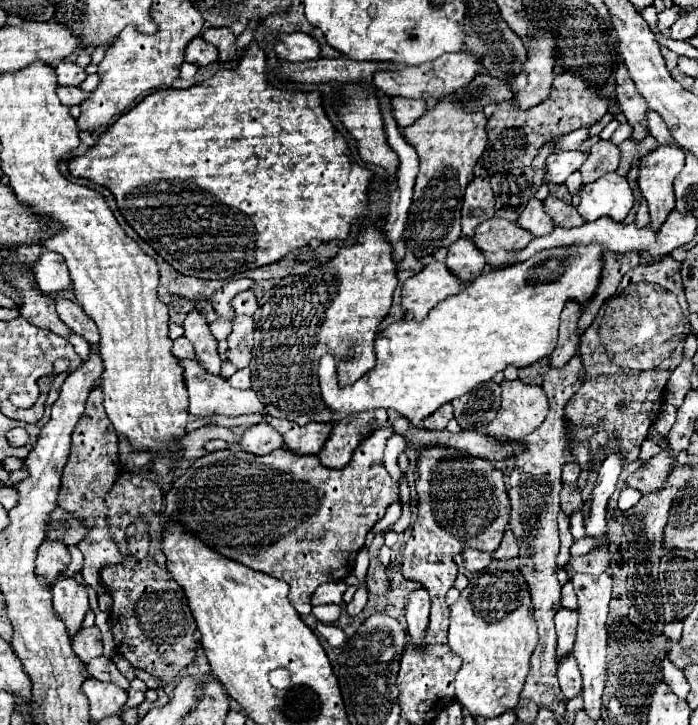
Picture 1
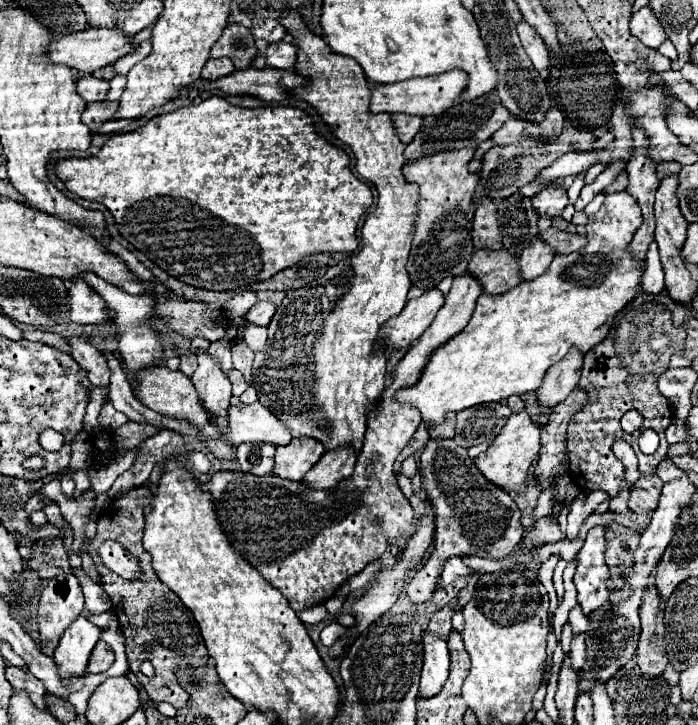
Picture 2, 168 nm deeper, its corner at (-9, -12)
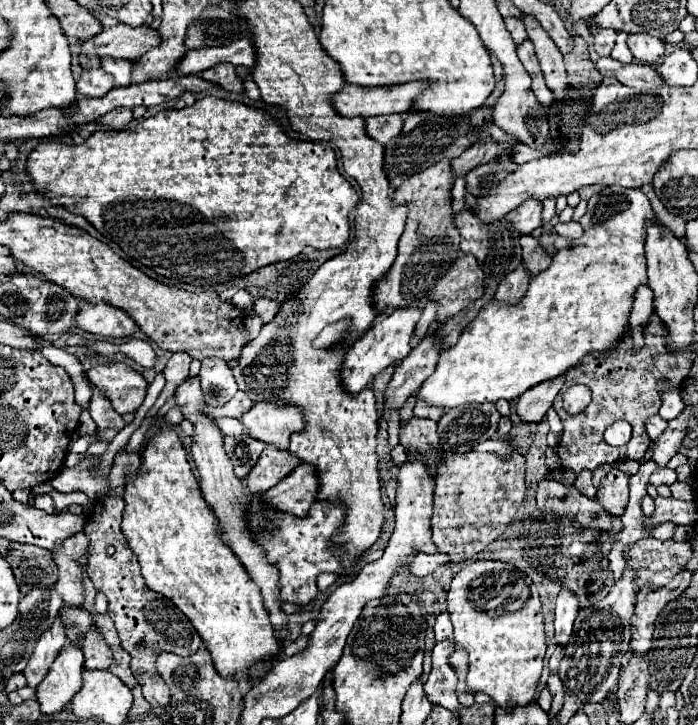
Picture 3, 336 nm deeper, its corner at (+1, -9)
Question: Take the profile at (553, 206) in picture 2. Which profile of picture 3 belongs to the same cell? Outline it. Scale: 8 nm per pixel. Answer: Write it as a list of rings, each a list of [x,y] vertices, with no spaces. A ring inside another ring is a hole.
[[[528,197],[520,207],[510,211],[506,219],[512,221],[522,235],[532,233],[536,227],[542,225],[542,203],[534,197]]]

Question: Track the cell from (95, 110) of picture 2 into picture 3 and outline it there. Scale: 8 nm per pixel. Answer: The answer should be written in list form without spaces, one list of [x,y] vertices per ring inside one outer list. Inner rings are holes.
[[[112,109],[110,113],[102,115],[98,123],[110,127],[110,129],[122,129],[132,121],[132,111],[130,109]]]

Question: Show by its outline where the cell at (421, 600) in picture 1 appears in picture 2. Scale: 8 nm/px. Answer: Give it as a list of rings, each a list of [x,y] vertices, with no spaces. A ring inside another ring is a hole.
[[[424,632],[424,668],[420,674],[420,698],[432,698],[448,680],[450,654],[444,638]]]

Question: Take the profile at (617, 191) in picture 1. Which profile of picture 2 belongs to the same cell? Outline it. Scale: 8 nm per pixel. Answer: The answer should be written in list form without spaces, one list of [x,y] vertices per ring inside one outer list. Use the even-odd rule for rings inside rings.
[[[628,192],[608,194],[602,208],[592,214],[586,224],[588,244],[582,250],[576,250],[570,256],[554,256],[552,264],[542,276],[530,282],[522,282],[506,294],[482,294],[468,326],[430,356],[420,382],[412,388],[396,392],[396,400],[400,400],[400,404],[412,404],[414,408],[418,408],[426,426],[430,426],[442,424],[448,412],[462,412],[464,408],[484,402],[502,402],[512,394],[522,396],[526,392],[534,392],[542,384],[546,370],[554,362],[562,360],[566,356],[566,350],[578,348],[582,354],[586,354],[596,344],[600,344],[614,326],[616,314],[624,310],[624,306],[632,298],[638,296],[646,266],[644,262],[632,258],[628,244],[632,242],[632,236],[640,226],[642,212],[638,202]]]

